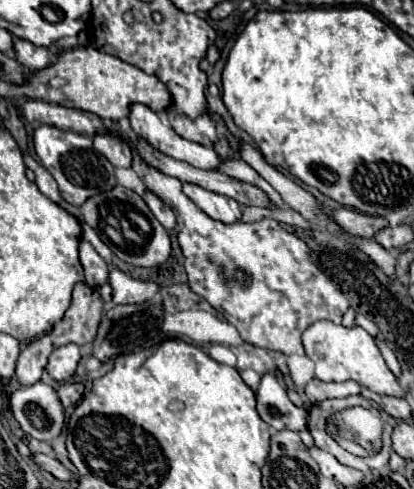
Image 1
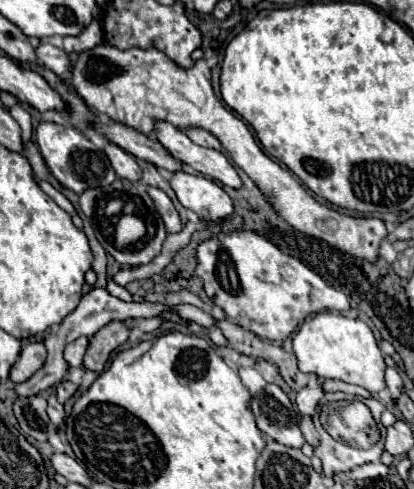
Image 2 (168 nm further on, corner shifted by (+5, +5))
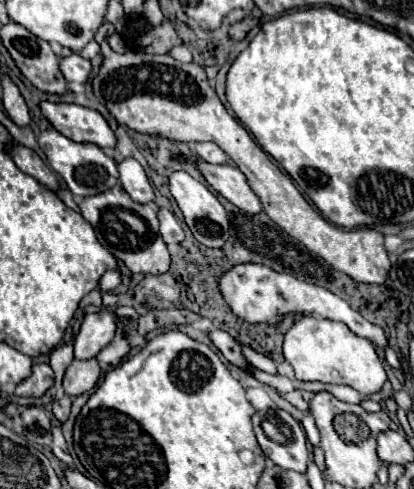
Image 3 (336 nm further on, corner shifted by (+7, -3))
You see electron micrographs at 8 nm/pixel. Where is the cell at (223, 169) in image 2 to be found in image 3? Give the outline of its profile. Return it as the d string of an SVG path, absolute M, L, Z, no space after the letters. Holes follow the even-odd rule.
M198 160L196 168L218 194L222 194L242 212L258 214L262 210L258 196L252 192L252 188L246 182L246 176L236 166L232 164L218 166L218 164L208 164L204 160Z

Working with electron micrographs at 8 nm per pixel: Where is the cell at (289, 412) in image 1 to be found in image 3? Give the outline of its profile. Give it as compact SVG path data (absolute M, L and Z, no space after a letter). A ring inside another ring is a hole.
M274 408L252 416L254 434L262 452L280 468L306 472L310 460L304 428L290 412Z

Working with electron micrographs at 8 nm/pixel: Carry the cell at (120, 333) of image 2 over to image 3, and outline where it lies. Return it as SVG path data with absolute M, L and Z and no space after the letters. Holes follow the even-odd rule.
M96 358L92 360L72 360L64 374L64 392L68 396L78 396L82 392L88 392L96 386L100 378L100 362Z

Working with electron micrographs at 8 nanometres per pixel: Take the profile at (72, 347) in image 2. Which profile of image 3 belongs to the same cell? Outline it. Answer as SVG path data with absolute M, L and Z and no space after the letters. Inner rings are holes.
M102 310L98 314L86 314L80 332L74 340L74 358L88 360L96 358L96 354L114 338L116 322L110 310Z

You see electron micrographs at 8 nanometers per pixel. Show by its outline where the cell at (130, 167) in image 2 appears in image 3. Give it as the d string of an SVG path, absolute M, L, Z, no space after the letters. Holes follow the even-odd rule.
M124 158L122 162L118 162L118 172L120 184L132 196L132 200L142 204L154 200L154 192L148 178L144 176L144 168L134 158Z

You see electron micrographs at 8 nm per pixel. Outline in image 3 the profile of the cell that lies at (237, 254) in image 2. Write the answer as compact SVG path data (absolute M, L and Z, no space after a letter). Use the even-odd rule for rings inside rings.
M254 262L234 264L230 270L226 270L220 276L218 290L220 290L222 298L226 300L226 304L230 306L232 314L246 320L248 324L274 326L284 316L316 314L316 318L328 318L328 320L344 322L358 336L362 336L362 338L366 338L366 340L370 340L382 348L388 348L388 342L386 342L382 328L370 324L366 318L362 318L360 312L352 310L342 298L338 298L336 294L332 294L330 290L326 290L322 286L298 280L296 276L286 274L286 272L276 272L264 264L254 264Z

